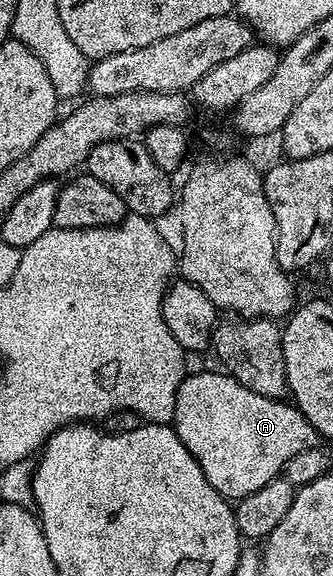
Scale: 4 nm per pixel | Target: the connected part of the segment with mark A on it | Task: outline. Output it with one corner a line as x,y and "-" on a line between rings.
192,372
186,376
176,393
172,426
199,461
211,487
236,501
278,478
287,461
316,444
317,434
294,404
263,397
232,375
218,372

